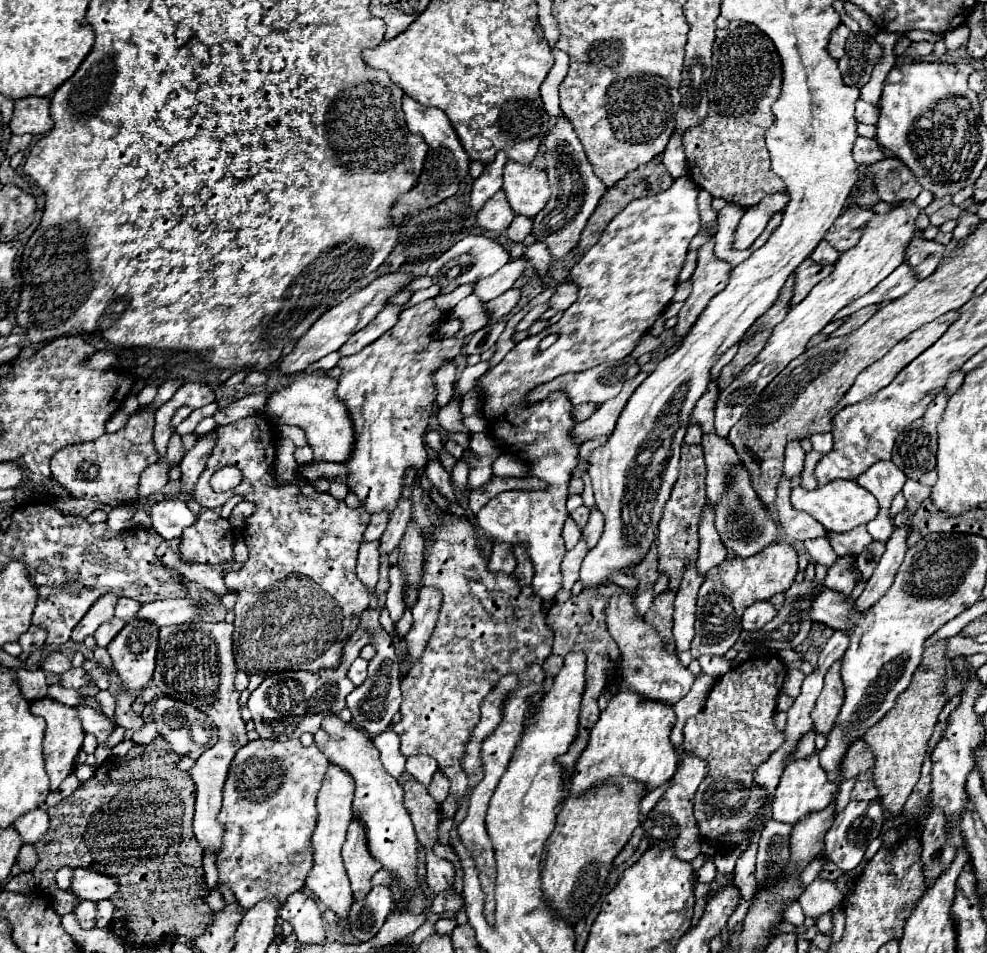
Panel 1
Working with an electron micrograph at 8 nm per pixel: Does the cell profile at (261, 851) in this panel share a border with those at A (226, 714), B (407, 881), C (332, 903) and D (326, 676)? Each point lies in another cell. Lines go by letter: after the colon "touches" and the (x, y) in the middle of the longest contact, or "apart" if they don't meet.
A: touches (221, 799)
B: touches (322, 753)
C: touches (316, 822)
D: touches (278, 739)

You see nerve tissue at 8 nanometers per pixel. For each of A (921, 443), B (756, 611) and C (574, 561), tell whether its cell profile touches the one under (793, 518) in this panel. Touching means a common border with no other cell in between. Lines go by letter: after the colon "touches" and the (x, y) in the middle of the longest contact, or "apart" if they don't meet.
A: apart
B: apart
C: apart

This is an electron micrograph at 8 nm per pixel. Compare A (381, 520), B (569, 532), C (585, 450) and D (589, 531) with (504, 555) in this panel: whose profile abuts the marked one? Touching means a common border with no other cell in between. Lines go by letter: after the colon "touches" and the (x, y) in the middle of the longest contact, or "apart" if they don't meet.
A: apart
B: apart
C: apart
D: apart

